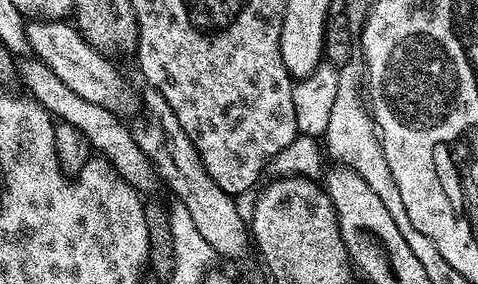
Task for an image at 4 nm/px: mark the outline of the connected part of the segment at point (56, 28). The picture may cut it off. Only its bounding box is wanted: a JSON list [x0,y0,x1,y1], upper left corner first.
[25,18,139,117]

